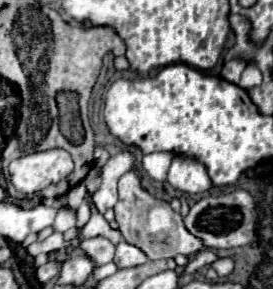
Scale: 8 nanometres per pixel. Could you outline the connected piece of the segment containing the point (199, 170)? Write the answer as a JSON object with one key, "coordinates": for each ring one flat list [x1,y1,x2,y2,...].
{"coordinates":[[175,156,167,174,167,182,187,194,203,194,213,188,207,168,189,156]]}

